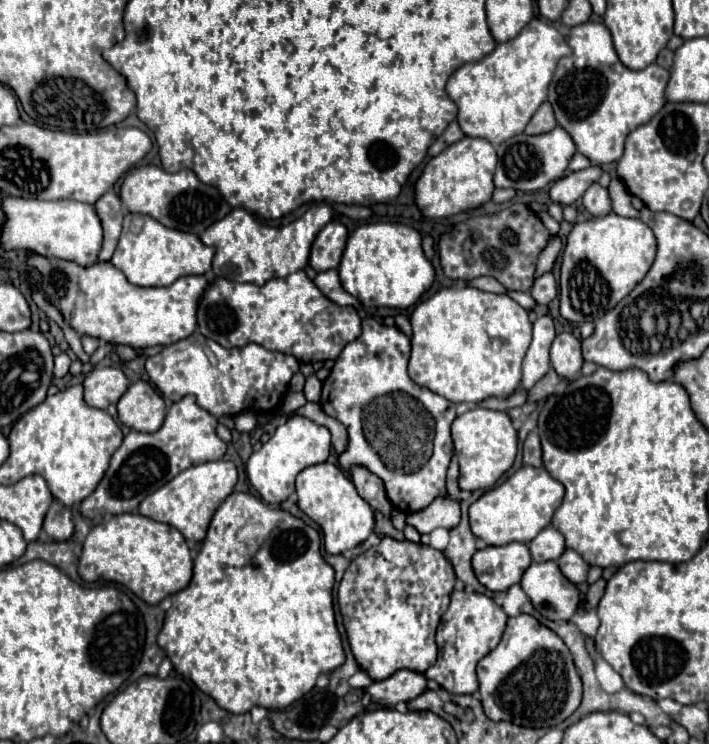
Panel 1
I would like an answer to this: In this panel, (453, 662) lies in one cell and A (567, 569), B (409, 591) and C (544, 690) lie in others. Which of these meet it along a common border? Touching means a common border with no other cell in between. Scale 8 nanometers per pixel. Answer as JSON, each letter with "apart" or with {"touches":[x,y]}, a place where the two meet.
{"A":"apart","B":{"touches":[436,631]},"C":{"touches":[487,654]}}

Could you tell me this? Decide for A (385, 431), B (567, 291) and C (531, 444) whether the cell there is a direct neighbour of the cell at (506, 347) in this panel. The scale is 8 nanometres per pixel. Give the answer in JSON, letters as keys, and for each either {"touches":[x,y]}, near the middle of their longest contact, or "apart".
{"A":{"touches":[422,385]},"B":"apart","C":"apart"}

